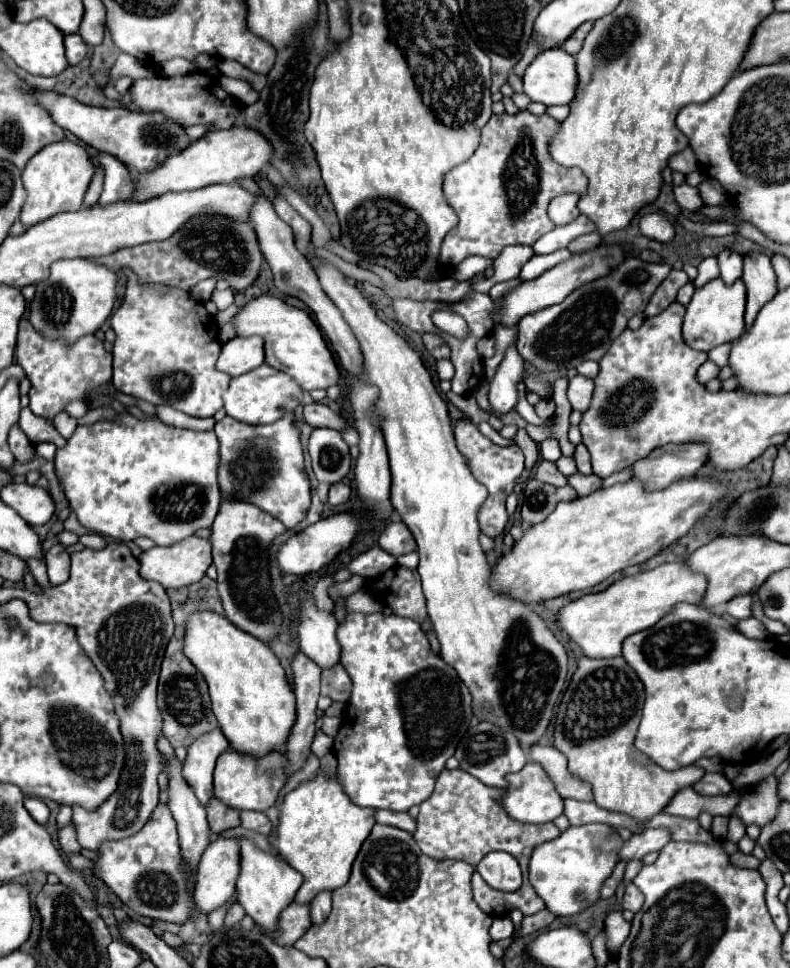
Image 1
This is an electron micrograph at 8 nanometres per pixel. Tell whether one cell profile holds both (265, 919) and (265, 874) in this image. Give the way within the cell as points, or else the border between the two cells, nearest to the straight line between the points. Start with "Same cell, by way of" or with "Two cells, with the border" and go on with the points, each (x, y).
Same cell, by way of (264, 907)

